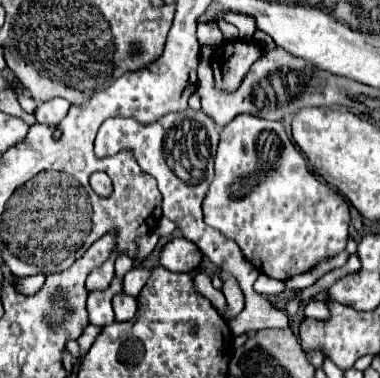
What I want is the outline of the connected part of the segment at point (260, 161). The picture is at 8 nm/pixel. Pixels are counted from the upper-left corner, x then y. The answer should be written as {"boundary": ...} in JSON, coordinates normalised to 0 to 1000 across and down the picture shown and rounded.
{"boundary":[[[653,302],[621,307],[579,349],[563,450],[563,476],[532,540],[537,582],[547,598],[579,608],[589,624],[616,635],[647,688],[663,693],[689,725],[726,741],[758,741],[911,661],[921,598],[916,534],[884,497],[837,476],[816,455],[800,402],[779,381],[768,381],[737,323]]]}

